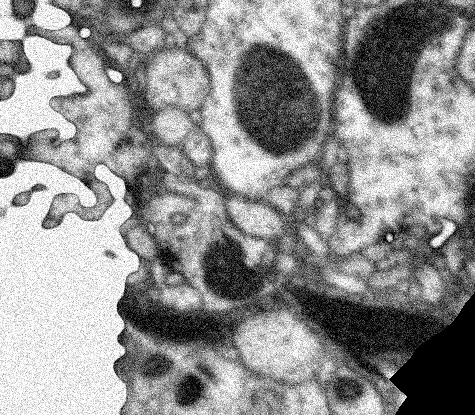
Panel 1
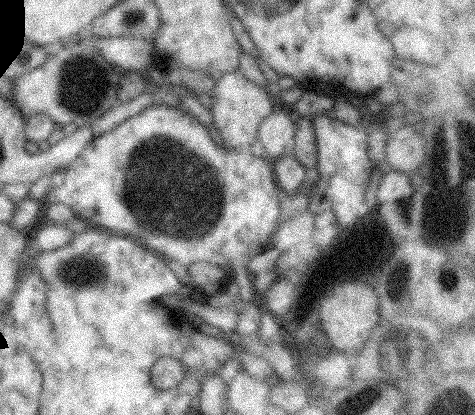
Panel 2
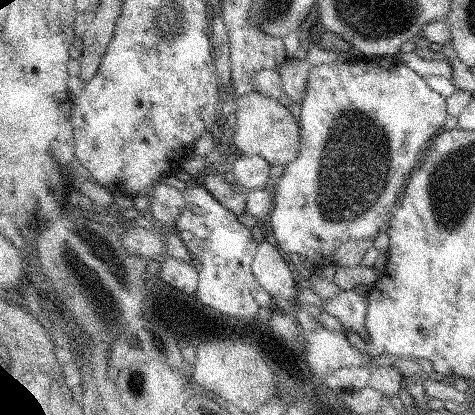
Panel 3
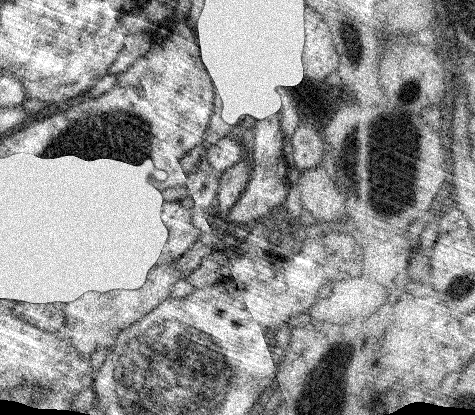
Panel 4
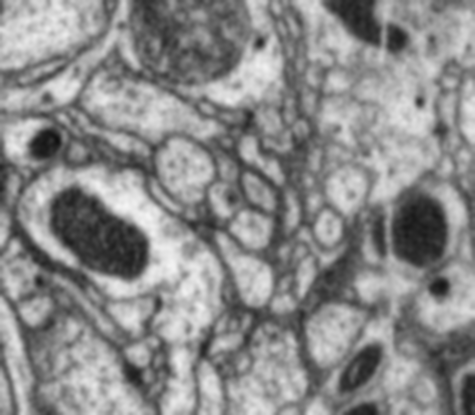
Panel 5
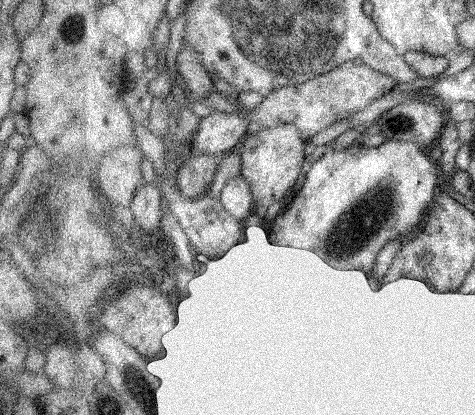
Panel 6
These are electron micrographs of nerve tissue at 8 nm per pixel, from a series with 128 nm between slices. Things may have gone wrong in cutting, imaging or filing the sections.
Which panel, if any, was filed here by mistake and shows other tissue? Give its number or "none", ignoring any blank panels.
none

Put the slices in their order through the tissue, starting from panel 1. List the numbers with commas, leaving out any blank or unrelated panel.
1, 3, 2, 4, 5, 6

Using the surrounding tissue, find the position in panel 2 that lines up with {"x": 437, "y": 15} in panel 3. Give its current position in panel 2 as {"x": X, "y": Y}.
{"x": 26, "y": 123}

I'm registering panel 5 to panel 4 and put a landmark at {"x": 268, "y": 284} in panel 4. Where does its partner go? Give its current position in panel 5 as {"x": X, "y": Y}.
{"x": 289, "y": 98}

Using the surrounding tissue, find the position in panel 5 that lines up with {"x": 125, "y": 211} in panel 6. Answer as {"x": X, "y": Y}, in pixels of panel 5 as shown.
{"x": 347, "y": 222}

